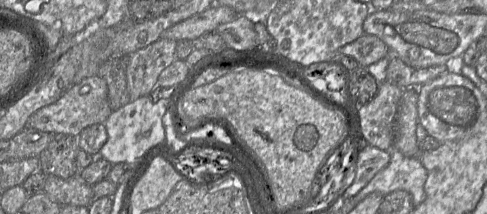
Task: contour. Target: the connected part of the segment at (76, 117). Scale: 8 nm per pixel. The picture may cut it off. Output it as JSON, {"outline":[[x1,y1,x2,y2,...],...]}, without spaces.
{"outline":[[96,74,83,79,77,84,73,84,55,102,35,111,29,117,26,128,33,128,55,135,78,136,86,127,104,123,111,112,108,103,107,83,101,76]]}

